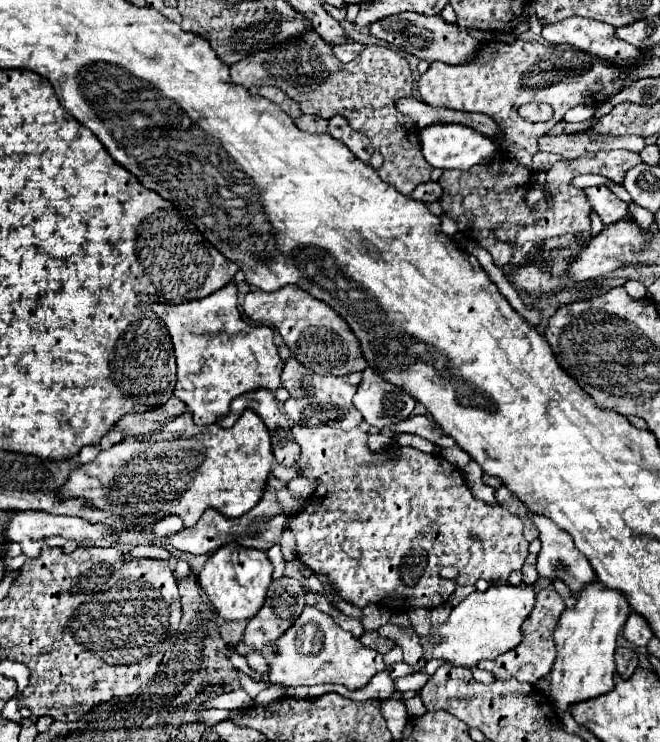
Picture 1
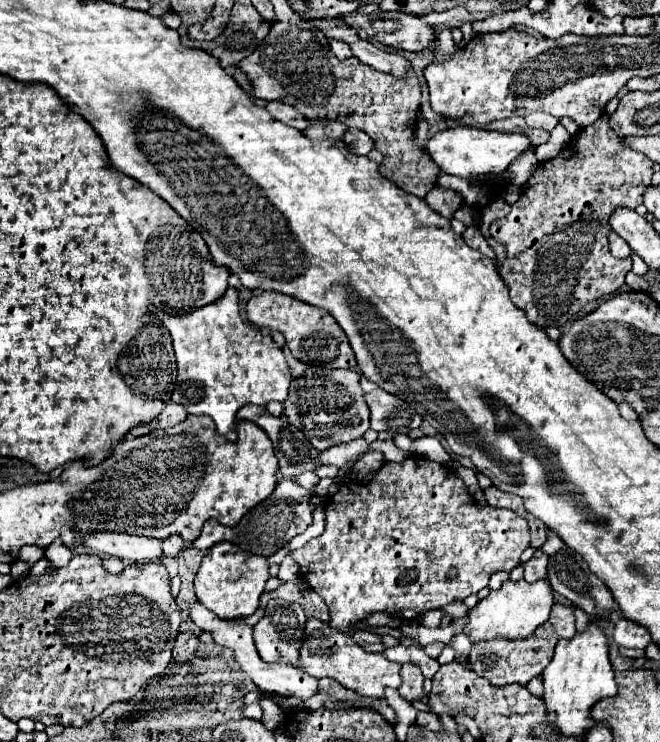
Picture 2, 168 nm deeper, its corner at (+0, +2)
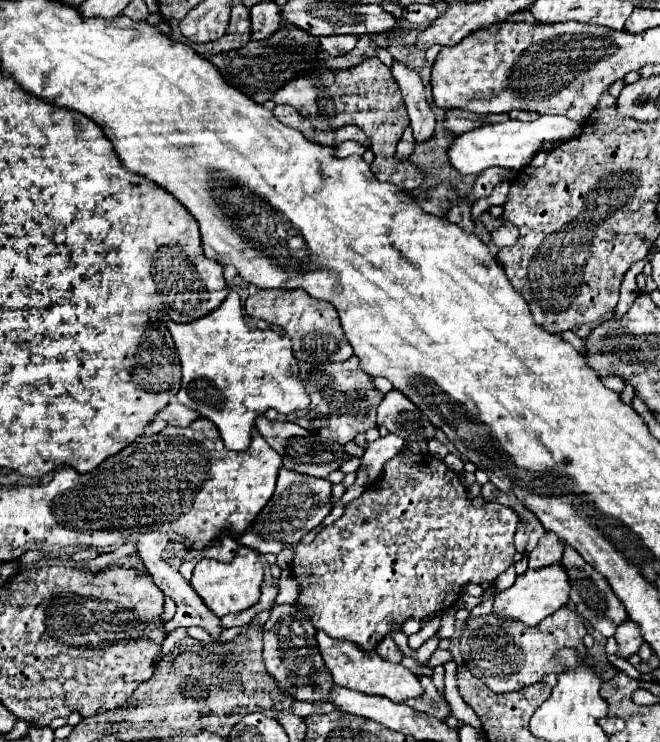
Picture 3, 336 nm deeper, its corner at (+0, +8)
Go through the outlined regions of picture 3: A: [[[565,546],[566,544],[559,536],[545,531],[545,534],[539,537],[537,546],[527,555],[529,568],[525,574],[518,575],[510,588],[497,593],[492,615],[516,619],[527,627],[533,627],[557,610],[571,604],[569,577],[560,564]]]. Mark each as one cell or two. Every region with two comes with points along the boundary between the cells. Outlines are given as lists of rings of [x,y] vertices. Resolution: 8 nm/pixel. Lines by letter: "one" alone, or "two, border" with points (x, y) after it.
A: two, border (559, 563), (536, 569), (529, 568)

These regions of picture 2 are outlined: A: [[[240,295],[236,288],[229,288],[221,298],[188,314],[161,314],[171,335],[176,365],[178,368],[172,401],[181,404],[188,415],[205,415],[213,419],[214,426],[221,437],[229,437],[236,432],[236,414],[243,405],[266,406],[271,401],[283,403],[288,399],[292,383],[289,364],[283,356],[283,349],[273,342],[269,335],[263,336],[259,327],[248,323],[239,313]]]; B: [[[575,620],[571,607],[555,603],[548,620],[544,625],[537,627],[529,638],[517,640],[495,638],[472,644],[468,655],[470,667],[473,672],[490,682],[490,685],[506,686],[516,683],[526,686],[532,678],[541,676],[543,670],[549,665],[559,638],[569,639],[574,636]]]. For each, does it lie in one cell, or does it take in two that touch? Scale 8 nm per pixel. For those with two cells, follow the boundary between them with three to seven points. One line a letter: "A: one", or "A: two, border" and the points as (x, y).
A: one
B: one

